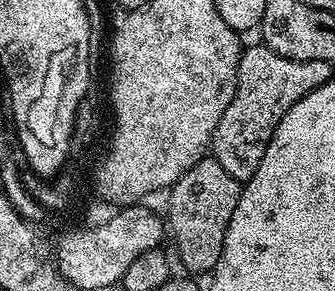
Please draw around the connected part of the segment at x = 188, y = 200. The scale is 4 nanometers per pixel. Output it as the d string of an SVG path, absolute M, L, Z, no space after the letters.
M203 158L196 166L192 166L169 189L170 220L168 216L168 232L174 235L174 244L178 247L178 256L187 268L187 273L213 273L216 262L220 262L220 250L224 246L224 234L228 230L228 222L232 218L232 210L236 210L236 202L240 202L242 184L220 166L213 158Z

